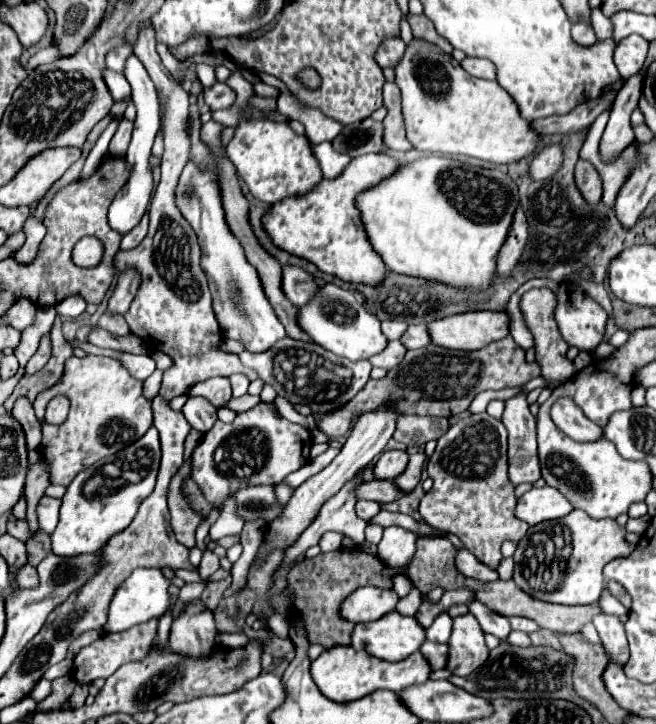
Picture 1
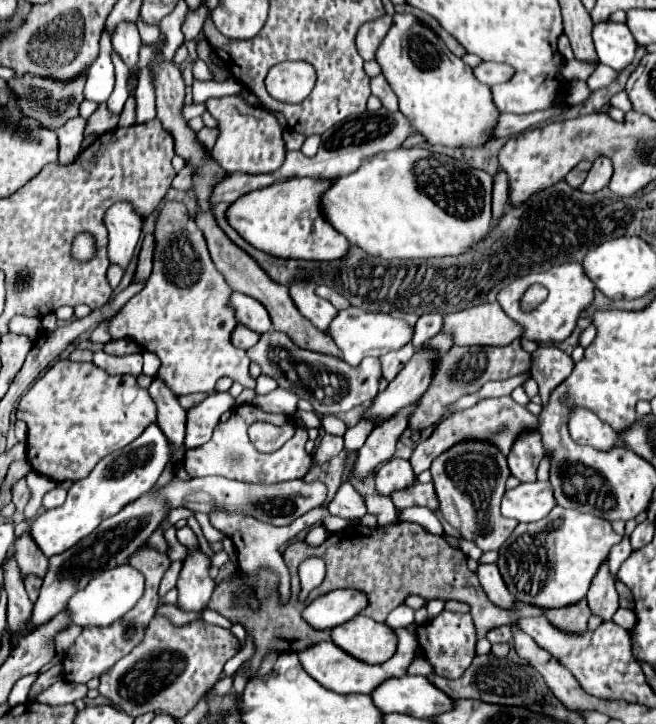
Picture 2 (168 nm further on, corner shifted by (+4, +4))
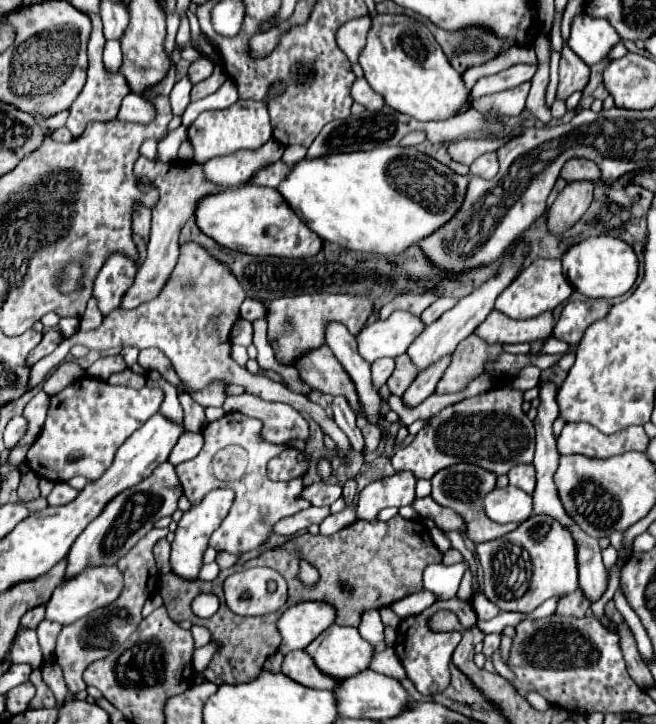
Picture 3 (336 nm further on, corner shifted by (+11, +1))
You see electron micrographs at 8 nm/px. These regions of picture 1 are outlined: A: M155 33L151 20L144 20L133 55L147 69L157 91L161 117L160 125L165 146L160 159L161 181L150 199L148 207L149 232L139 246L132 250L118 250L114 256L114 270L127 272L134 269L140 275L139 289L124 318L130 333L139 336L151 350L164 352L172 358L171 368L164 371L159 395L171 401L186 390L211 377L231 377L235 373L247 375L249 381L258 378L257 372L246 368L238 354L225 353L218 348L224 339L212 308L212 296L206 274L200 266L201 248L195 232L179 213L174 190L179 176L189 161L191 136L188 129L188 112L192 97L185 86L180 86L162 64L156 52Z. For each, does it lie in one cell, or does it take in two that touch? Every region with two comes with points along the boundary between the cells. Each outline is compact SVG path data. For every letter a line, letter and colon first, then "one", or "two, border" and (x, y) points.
A: one

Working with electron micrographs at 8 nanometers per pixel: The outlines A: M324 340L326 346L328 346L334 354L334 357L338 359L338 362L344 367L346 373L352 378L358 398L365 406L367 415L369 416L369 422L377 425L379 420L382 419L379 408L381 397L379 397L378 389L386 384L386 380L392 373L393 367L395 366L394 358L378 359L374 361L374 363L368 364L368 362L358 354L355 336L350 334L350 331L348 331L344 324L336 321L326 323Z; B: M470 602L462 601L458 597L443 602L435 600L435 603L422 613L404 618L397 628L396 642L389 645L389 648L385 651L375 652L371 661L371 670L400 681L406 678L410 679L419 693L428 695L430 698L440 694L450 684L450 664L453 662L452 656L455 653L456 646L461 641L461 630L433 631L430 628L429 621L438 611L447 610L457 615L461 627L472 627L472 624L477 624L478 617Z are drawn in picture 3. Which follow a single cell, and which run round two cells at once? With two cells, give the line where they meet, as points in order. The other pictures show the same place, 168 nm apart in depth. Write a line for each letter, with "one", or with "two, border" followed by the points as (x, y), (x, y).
A: two, border (371, 364), (371, 386), (377, 390)
B: two, border (392, 645), (399, 661), (407, 677)

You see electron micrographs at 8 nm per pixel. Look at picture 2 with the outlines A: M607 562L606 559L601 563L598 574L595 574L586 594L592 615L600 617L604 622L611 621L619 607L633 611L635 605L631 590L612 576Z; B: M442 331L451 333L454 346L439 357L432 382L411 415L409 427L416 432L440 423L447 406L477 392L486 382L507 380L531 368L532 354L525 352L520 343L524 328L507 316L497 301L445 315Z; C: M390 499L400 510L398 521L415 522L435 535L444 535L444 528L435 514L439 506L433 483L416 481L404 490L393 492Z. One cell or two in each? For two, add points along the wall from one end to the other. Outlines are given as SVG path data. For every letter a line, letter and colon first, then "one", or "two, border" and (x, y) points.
A: two, border (616, 579), (615, 588), (617, 601), (620, 606)
B: two, border (519, 339), (500, 346), (454, 345)
C: two, border (399, 509), (421, 505), (435, 512)

